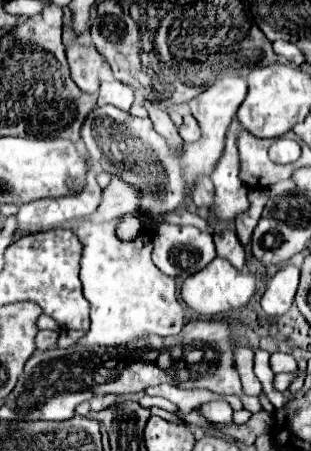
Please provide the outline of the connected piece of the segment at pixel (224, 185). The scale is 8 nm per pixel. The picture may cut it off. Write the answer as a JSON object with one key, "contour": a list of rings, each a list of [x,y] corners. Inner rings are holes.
{"contour":[[[233,119],[227,131],[224,153],[210,175],[214,183],[214,213],[218,215],[218,219],[226,221],[234,221],[250,205],[248,187],[240,181],[238,169],[239,131],[240,124]]]}

